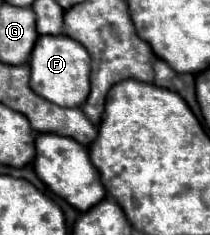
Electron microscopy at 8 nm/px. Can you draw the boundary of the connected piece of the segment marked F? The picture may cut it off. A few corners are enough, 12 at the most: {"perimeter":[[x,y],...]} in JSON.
{"perimeter":[[41,35],[31,89],[59,107],[89,95],[91,57],[65,35]]}

